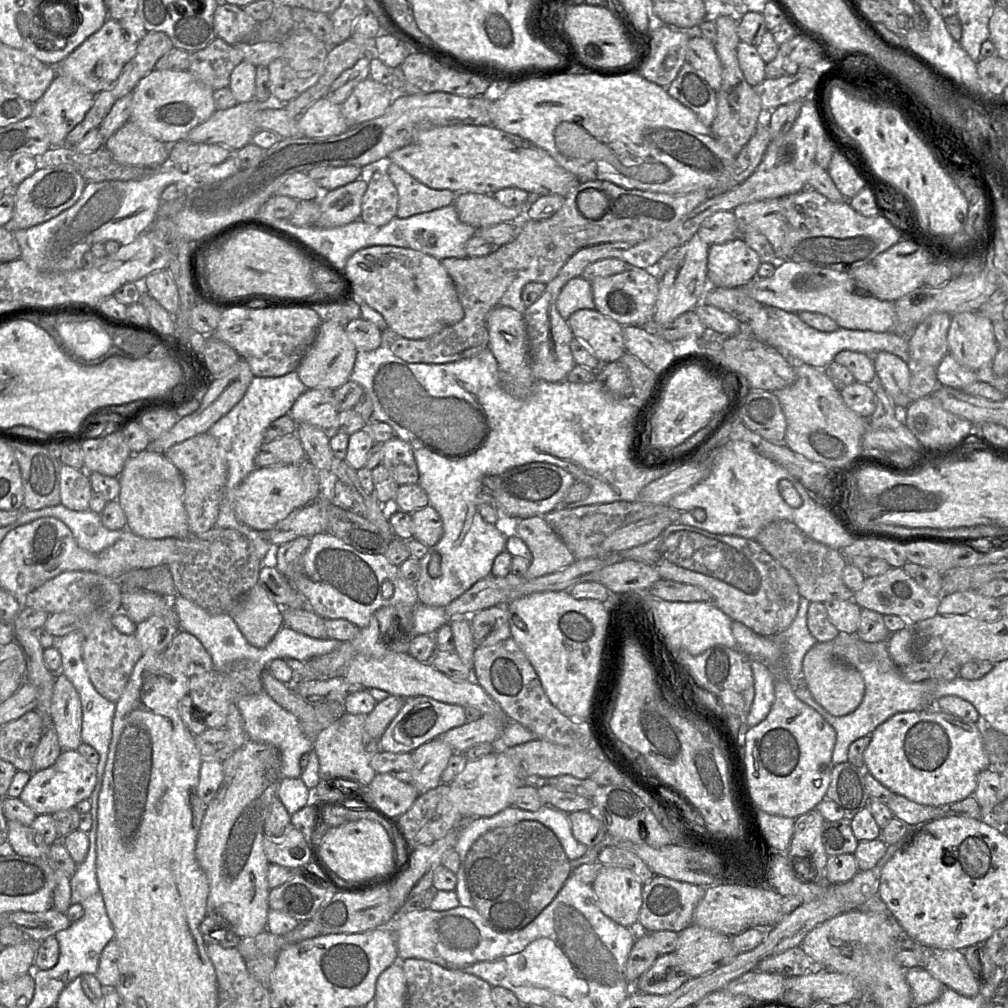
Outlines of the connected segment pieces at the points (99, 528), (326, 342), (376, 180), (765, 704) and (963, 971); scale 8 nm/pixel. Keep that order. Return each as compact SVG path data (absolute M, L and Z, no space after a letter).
M62 504L38 510L25 510L23 507L20 517L12 523L13 529L43 517L61 520L72 532L77 545L94 554L112 546L126 530L109 530L102 524L98 513L90 509L78 512Z
M322 321L315 340L301 360L296 372L308 389L335 390L350 380L357 349L346 334L345 326L333 321Z
M385 170L372 175L362 199L360 220L383 226L390 222L397 213L397 189Z
M750 658L754 679L754 699L744 721L749 728L762 722L769 714L775 700L774 676L761 661Z
M931 948L923 968L945 987L962 996L975 997L980 992L981 981L961 951Z

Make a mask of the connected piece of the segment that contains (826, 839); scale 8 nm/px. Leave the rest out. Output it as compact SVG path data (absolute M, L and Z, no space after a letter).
M851 819L825 821L821 835L824 850L828 856L854 854L858 840L851 828Z

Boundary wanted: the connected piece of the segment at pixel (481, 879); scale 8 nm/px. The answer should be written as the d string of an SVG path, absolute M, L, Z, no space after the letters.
M524 820L480 836L465 858L465 878L474 908L496 931L515 932L532 922L556 897L571 875L570 860L554 832L537 821Z

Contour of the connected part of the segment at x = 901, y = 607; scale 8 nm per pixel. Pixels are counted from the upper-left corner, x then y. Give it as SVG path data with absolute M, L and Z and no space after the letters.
M891 568L884 574L866 578L861 588L853 595L853 601L862 609L872 610L883 616L899 616L912 624L936 616L940 600L941 596L931 595L902 568Z

